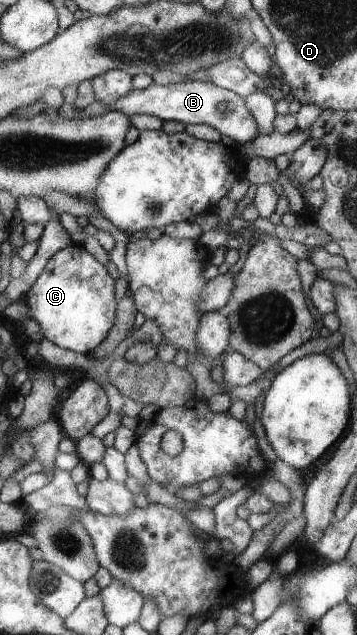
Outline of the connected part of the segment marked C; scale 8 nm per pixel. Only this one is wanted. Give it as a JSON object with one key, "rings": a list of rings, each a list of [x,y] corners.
{"rings":[[[79,243],[56,252],[22,300],[29,307],[30,317],[39,323],[45,339],[63,349],[88,355],[107,337],[117,309],[111,275]]]}

